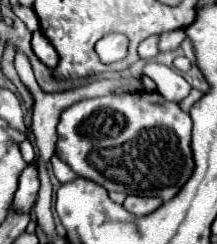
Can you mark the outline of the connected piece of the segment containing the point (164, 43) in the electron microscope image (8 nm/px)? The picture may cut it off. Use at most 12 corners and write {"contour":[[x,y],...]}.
{"contour":[[174,30],[161,34],[159,50],[176,50],[184,42],[186,32]]}

